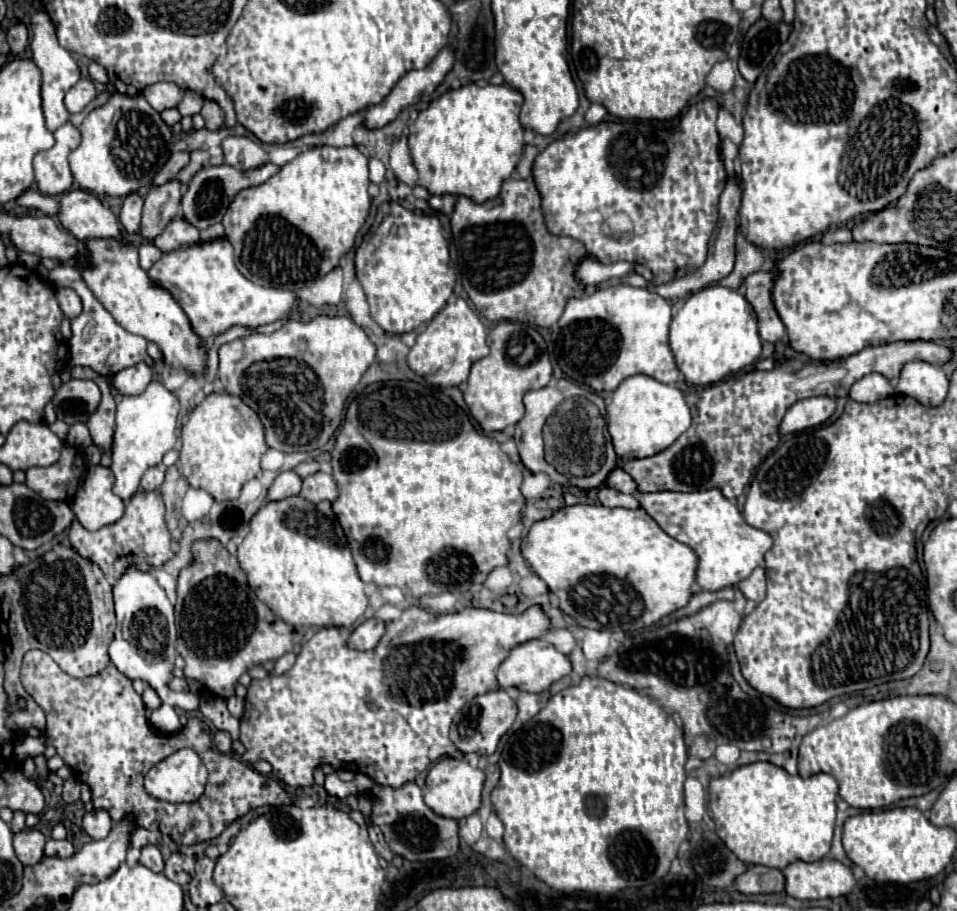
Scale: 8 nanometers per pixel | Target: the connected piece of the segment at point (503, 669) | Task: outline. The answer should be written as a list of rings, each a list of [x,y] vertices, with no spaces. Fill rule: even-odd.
[[[529,640],[529,642],[523,642],[519,646],[515,646],[507,660],[503,660],[503,664],[497,668],[497,680],[499,680],[499,686],[501,688],[509,688],[509,686],[515,686],[519,690],[525,690],[525,692],[543,692],[547,690],[553,682],[557,682],[559,678],[567,676],[571,672],[571,662],[565,654],[557,652],[553,648],[553,644],[545,642],[545,640]]]

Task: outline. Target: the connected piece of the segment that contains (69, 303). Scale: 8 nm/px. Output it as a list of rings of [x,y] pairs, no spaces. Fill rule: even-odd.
[[[57,288],[57,300],[67,318],[75,318],[81,314],[81,300],[71,288]]]

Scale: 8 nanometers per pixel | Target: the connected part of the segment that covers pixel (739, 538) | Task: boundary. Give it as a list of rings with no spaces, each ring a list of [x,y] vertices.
[[[633,486],[631,494],[639,500],[641,508],[675,540],[687,544],[699,558],[697,584],[701,590],[721,590],[737,586],[757,566],[763,564],[765,552],[773,546],[769,534],[749,526],[735,504],[731,504],[717,488],[699,492],[653,492],[641,494]]]

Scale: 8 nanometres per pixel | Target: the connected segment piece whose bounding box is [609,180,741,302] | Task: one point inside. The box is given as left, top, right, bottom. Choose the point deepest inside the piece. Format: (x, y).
(721, 258)

